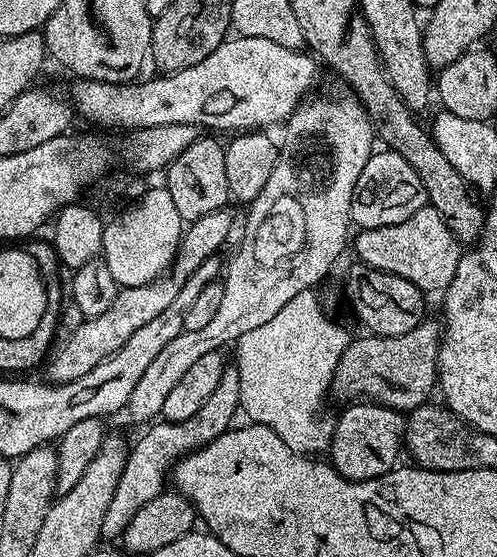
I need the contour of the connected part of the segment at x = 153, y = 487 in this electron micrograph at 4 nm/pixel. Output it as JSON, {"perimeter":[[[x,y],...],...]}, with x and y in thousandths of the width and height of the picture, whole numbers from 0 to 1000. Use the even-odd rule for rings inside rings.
{"perimeter":[[[453,654],[447,666],[447,680],[439,695],[431,695],[431,709],[398,731],[398,745],[382,745],[382,752],[364,756],[316,754],[300,761],[288,772],[290,777],[272,794],[264,794],[258,808],[258,822],[245,838],[245,853],[237,860],[237,874],[229,874],[229,896],[221,896],[221,910],[213,910],[213,932],[205,932],[203,966],[233,964],[247,966],[262,932],[284,914],[302,903],[302,896],[320,892],[332,883],[330,862],[340,862],[342,851],[362,822],[386,811],[390,806],[404,806],[421,799],[439,781],[459,776],[469,768],[467,756],[485,740],[483,732],[483,688],[479,666],[473,654]]]}

